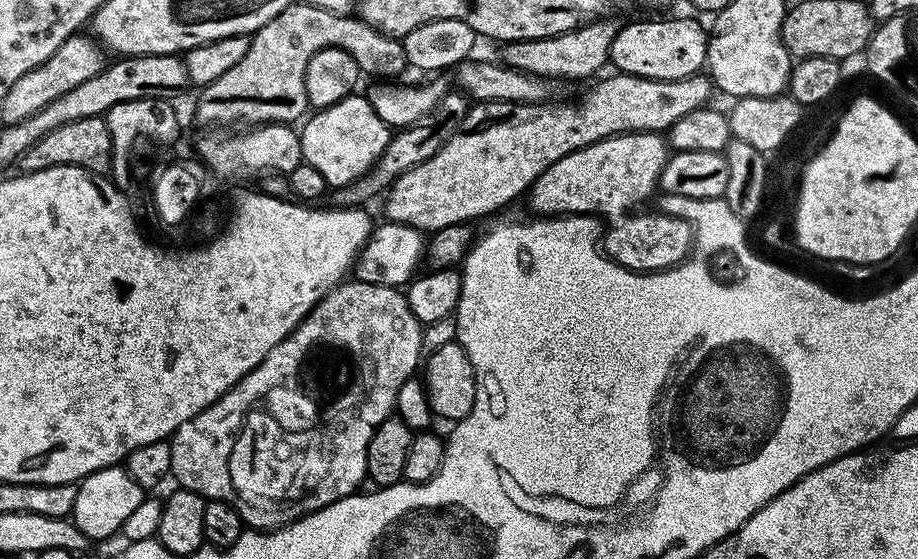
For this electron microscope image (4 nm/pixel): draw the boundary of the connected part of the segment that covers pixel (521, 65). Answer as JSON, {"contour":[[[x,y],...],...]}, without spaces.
{"contour":[[[615,19],[596,20],[593,24],[587,24],[576,29],[575,32],[567,32],[554,38],[545,40],[519,40],[513,44],[504,44],[503,63],[509,68],[517,68],[523,72],[529,72],[535,76],[547,76],[553,82],[560,80],[584,80],[587,76],[595,77],[603,64],[609,63],[612,55],[612,43],[616,38],[618,24]]]}

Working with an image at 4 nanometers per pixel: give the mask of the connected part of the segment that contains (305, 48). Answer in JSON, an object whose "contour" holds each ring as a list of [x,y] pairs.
{"contour":[[[294,2],[282,10],[266,26],[262,26],[249,39],[248,49],[235,66],[230,66],[222,78],[214,78],[214,82],[203,85],[200,101],[196,104],[196,120],[200,124],[292,124],[299,121],[309,111],[310,105],[306,98],[306,66],[314,54],[323,48],[340,48],[349,52],[354,62],[362,70],[367,64],[401,64],[405,63],[403,39],[387,36],[374,26],[360,19],[356,14],[331,12],[328,8],[319,8],[311,2]]]}

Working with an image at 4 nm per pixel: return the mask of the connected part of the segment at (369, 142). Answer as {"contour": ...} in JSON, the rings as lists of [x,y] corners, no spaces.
{"contour":[[[353,94],[334,106],[313,111],[303,124],[304,128],[299,129],[303,163],[322,173],[322,178],[326,178],[332,190],[346,186],[369,172],[386,150],[390,139],[388,125],[378,118],[364,94]]]}

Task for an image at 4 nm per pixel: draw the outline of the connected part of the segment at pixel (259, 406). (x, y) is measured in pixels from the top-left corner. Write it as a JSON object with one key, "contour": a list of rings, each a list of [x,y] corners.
{"contour":[[[357,279],[339,284],[312,309],[311,316],[305,318],[281,344],[274,346],[274,350],[270,350],[267,358],[251,374],[241,378],[227,394],[219,396],[206,410],[194,414],[194,418],[190,418],[186,422],[182,422],[182,426],[178,426],[178,430],[170,438],[172,446],[171,475],[174,480],[176,476],[175,483],[179,487],[198,493],[199,496],[204,497],[205,501],[231,501],[233,492],[236,495],[237,501],[235,500],[235,503],[239,508],[240,519],[252,530],[279,528],[292,523],[293,520],[299,520],[301,516],[308,516],[312,512],[317,512],[319,508],[325,508],[342,498],[353,495],[359,489],[356,487],[362,482],[365,483],[366,480],[368,470],[366,450],[370,438],[377,426],[388,419],[393,409],[395,415],[399,416],[400,420],[406,422],[406,426],[410,426],[413,430],[428,430],[433,427],[434,413],[428,401],[428,389],[419,379],[408,380],[412,376],[412,371],[416,367],[417,371],[422,364],[421,331],[422,326],[414,318],[408,305],[407,295],[403,291],[387,288],[381,284],[367,284]]]}

